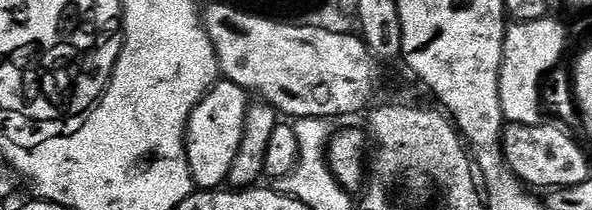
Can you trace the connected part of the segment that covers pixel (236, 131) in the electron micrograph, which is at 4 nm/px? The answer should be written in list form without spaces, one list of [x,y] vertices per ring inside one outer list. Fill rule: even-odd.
[[[221,80],[194,108],[185,132],[185,151],[193,185],[198,191],[215,190],[226,185],[231,164],[235,164],[235,152],[239,152],[239,144],[243,140],[245,112],[250,105],[250,95],[242,87]]]

